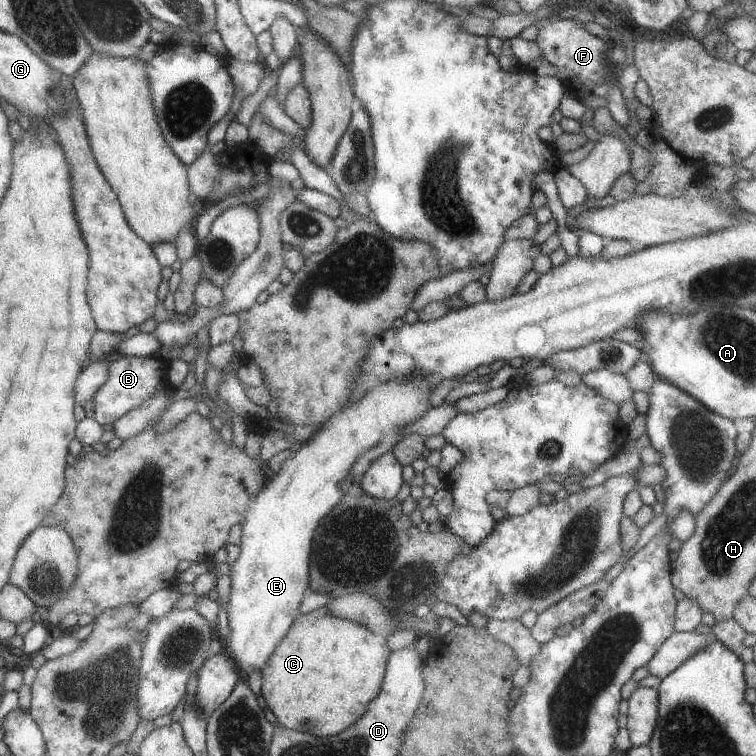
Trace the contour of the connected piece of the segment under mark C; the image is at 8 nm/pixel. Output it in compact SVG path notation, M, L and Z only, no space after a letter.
M325 606L305 614L299 613L260 668L260 693L266 704L265 709L272 712L277 724L282 727L309 733L314 737L333 736L353 724L363 714L367 702L377 696L389 653L385 638L361 623L331 616Z

